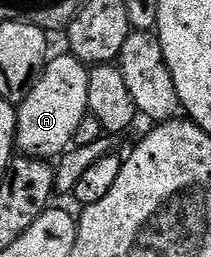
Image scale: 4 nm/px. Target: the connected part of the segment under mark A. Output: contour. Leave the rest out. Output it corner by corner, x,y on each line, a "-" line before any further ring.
73,54
58,56
47,63
32,91
16,108
16,148
35,158
58,158
74,144
74,135
89,113
88,78
90,68

